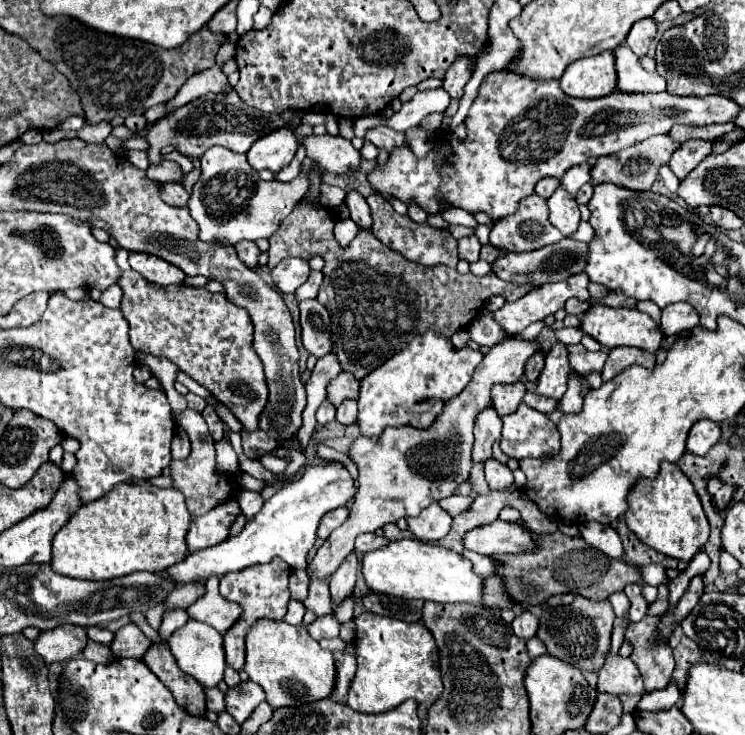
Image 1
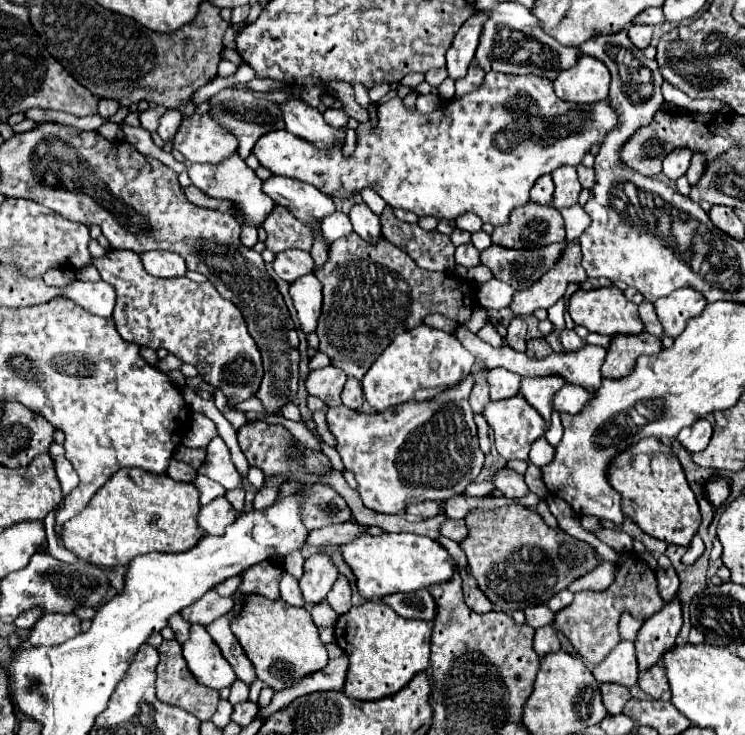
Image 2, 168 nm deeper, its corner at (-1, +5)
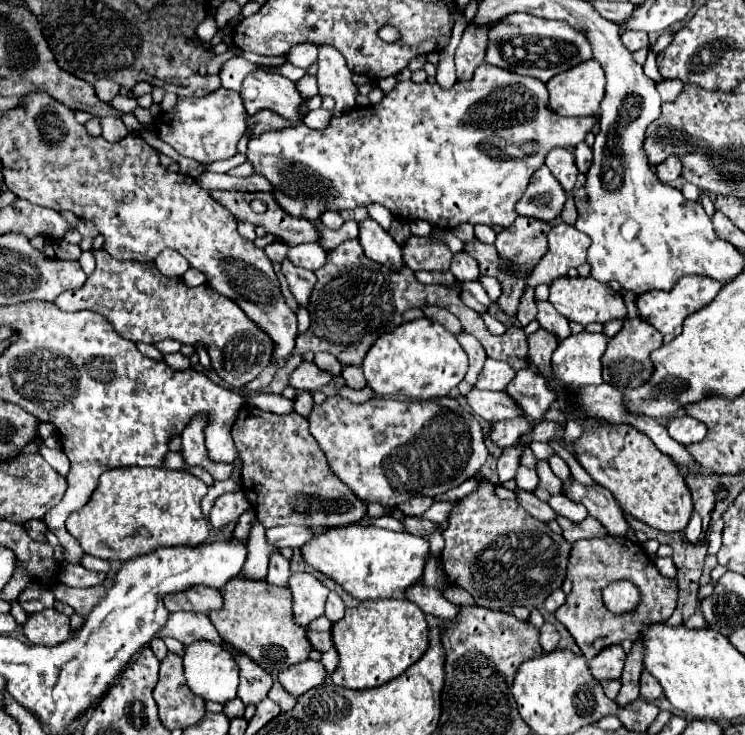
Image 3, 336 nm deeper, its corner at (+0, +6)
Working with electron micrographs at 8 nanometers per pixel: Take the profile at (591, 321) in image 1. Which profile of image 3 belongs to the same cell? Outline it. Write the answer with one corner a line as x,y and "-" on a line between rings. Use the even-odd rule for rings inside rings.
558,278
556,282
552,282
550,286
550,304
562,314
566,316
568,320
574,320
582,326
586,324
592,324
592,322
600,322
600,324
606,324
606,322
612,322
612,320
624,320
628,316
628,310
624,306
624,300
620,294
616,294
608,284
604,282
598,282
594,278

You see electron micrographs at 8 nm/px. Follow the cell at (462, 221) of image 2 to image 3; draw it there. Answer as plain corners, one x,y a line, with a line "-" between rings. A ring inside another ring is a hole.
476,224
476,226
474,226
474,230
476,230
476,238
478,238
480,242
486,242
486,244
494,244
494,238
496,238
496,234
494,234
494,230
492,230
490,226
482,226
482,224

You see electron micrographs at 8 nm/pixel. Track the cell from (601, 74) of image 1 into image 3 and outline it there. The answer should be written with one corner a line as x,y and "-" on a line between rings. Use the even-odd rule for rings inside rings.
588,60
580,66
574,66
572,70
564,70
560,74
556,74
556,78
552,78
546,84
548,92
550,92
550,106
560,116
592,116
592,114
598,114
600,102
604,98
604,84
606,84
606,80
604,80
604,70
602,70
600,62

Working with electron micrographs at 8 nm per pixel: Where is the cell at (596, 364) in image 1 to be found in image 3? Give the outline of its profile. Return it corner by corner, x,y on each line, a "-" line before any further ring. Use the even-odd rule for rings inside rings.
538,300
538,316
536,316
536,320
540,322
540,326
544,330
554,334
558,338
558,342
562,342
564,338
568,338
572,334
570,326
568,326
568,320
560,312
556,312
550,302
540,302

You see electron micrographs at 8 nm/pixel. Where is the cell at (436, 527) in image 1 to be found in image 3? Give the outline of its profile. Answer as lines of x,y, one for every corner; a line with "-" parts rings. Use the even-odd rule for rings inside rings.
412,498
412,502
404,502
404,506
400,506
398,510
402,510
408,516
420,516
422,512
426,512
430,506
434,504
434,498

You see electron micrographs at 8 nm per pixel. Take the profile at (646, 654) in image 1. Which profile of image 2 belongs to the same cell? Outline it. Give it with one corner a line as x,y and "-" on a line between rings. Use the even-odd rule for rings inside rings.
653,665
651,669
639,673
637,685
647,695
651,695
653,699
659,699
665,691
669,691
669,683
667,683
667,677
665,677
665,669
661,665

